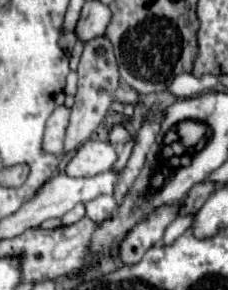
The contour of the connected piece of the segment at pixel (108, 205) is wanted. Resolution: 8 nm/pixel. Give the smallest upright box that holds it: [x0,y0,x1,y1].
[87,195,117,221]

